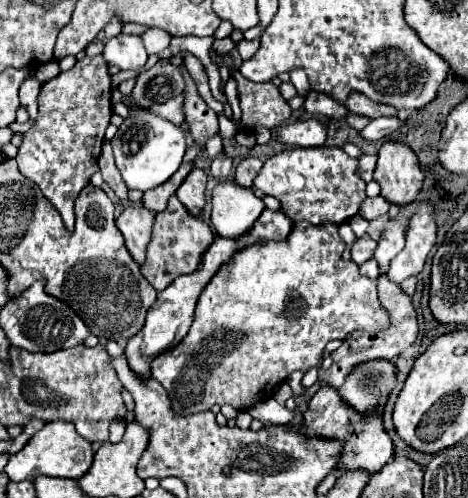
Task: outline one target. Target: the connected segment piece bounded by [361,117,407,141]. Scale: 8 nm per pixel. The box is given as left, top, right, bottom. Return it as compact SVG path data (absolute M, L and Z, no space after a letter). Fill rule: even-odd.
M381 117L381 119L373 119L363 131L361 137L371 141L371 137L387 137L389 133L393 133L393 127L403 127L407 121L399 119L399 117Z

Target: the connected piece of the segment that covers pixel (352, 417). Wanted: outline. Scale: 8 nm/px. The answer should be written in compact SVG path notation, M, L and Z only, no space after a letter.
M319 387L319 391L309 401L307 413L303 413L303 431L307 435L319 437L339 437L345 441L343 455L339 461L339 469L365 469L369 473L377 473L389 459L393 459L393 441L383 427L383 419L377 411L359 413L347 403L343 403L337 389Z

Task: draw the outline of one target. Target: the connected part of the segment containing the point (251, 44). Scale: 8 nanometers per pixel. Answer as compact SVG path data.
M241 39L239 43L237 43L237 51L239 51L239 55L241 55L241 59L249 59L255 51L259 49L259 39L255 39L255 41L247 41L247 39Z

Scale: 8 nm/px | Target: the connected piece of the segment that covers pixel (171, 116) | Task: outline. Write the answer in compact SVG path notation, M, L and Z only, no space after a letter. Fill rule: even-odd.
M183 95L177 97L177 99L171 99L167 103L161 103L161 105L153 105L153 107L147 107L147 111L159 115L159 117L165 117L167 121L171 121L173 125L181 127L183 125L183 115L181 115L181 105L183 103Z

